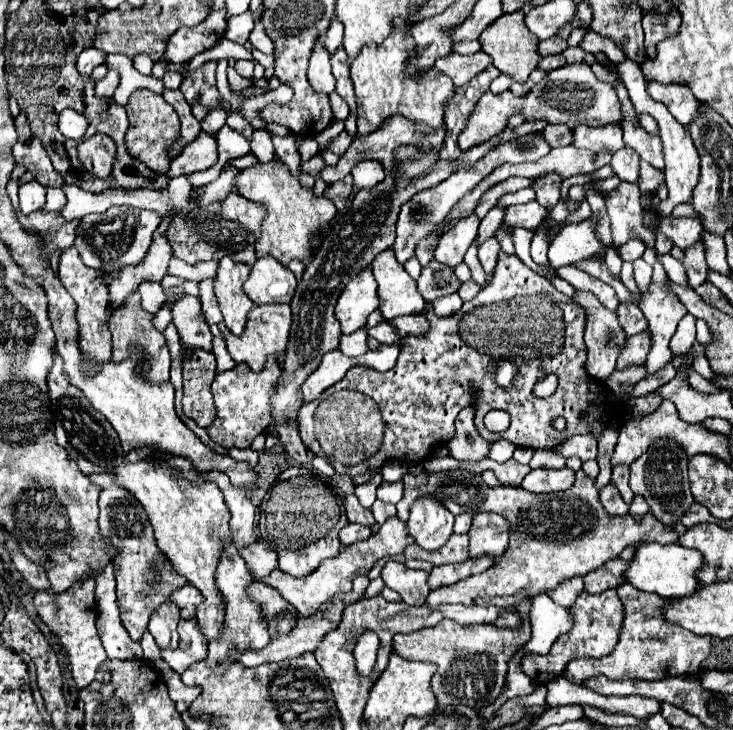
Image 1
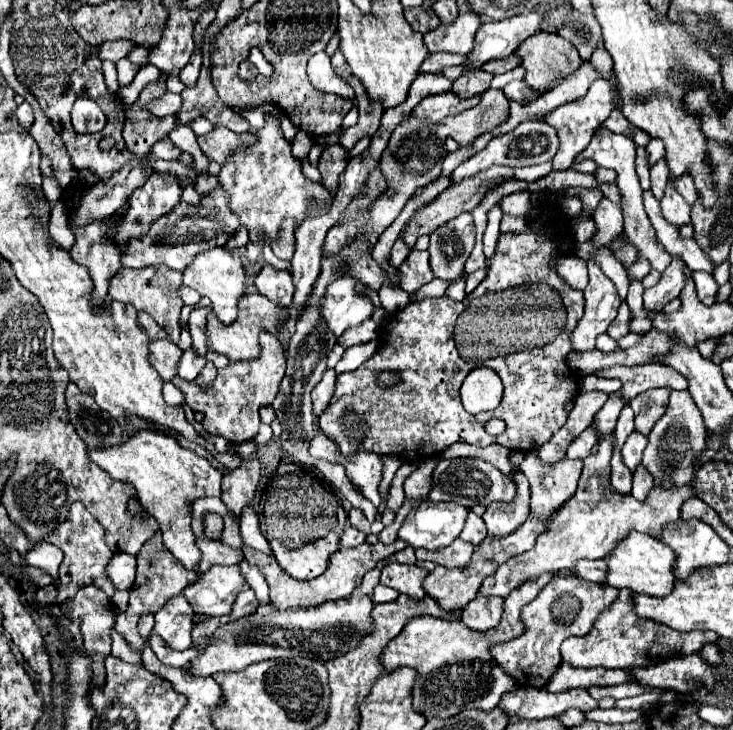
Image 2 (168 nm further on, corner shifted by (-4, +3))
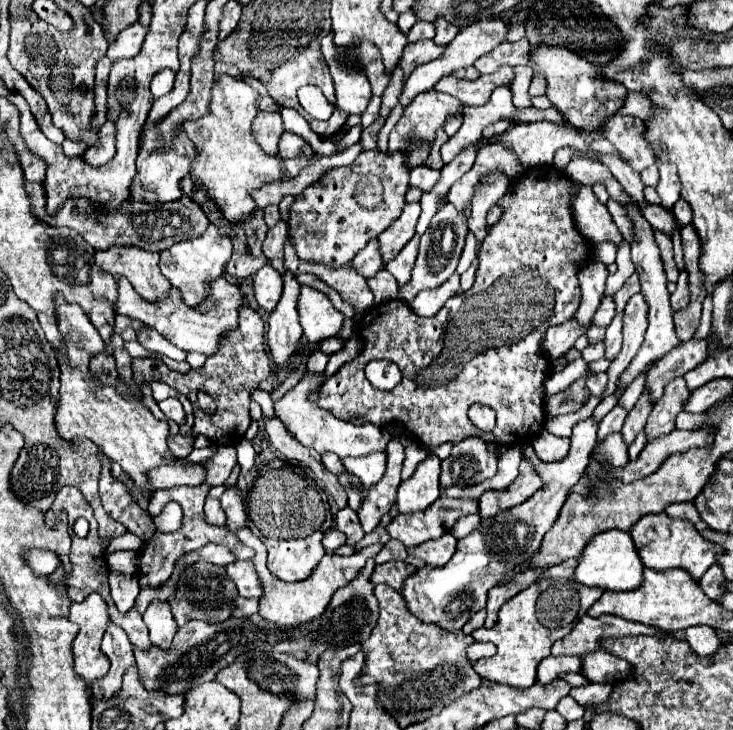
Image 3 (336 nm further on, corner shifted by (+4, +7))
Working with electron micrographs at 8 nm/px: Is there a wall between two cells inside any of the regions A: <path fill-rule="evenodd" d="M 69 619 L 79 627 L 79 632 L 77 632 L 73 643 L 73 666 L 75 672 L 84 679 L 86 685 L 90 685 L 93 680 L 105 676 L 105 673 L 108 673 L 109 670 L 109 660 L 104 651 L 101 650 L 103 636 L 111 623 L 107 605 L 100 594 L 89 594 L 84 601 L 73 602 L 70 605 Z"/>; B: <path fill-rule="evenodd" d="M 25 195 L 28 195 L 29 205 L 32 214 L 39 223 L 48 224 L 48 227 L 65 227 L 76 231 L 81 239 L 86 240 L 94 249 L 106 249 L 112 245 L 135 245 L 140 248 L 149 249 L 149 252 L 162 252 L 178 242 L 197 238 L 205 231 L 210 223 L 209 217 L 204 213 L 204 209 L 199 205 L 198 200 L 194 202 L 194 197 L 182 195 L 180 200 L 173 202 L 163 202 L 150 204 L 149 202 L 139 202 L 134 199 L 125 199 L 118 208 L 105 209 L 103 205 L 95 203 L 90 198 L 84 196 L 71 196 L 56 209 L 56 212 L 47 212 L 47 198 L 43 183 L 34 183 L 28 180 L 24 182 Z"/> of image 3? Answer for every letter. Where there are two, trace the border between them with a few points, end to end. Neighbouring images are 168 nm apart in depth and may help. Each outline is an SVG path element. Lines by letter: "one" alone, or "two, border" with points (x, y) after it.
A: one
B: one

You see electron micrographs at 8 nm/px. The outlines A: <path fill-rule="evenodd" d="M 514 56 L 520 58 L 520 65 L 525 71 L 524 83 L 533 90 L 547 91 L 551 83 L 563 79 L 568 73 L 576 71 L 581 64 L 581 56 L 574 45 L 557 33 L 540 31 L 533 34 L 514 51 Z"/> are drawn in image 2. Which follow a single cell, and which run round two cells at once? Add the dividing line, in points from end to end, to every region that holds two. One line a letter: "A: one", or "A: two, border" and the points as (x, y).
A: one

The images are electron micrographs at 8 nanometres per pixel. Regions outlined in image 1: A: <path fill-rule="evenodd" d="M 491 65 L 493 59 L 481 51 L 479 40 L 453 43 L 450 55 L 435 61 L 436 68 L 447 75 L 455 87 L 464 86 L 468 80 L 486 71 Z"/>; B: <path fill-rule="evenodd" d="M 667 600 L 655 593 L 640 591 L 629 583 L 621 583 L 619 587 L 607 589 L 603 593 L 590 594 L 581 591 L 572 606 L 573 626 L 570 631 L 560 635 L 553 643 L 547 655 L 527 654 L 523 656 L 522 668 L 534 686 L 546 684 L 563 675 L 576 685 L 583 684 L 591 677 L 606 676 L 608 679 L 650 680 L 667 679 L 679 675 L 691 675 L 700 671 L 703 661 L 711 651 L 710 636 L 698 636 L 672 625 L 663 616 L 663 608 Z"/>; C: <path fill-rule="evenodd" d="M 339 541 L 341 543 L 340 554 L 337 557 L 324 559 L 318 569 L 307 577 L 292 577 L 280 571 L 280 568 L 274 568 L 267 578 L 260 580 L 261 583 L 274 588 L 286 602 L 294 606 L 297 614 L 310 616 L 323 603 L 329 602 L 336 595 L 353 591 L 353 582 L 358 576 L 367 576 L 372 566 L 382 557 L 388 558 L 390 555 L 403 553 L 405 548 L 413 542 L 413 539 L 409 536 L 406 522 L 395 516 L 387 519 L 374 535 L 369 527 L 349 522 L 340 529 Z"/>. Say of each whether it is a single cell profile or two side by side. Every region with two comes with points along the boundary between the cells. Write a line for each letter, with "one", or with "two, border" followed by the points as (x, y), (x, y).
A: two, border (480, 50), (474, 54), (466, 55), (455, 52), (451, 53)
B: two, border (616, 588), (624, 615), (615, 645), (603, 656), (572, 658), (565, 665), (563, 674)
C: two, border (372, 535), (363, 540), (341, 546)

